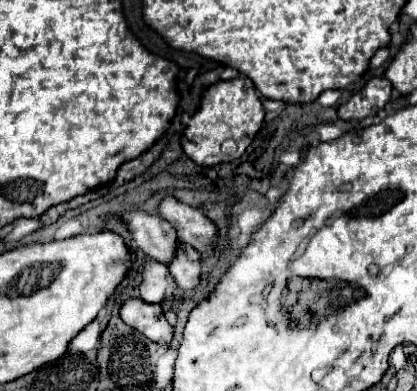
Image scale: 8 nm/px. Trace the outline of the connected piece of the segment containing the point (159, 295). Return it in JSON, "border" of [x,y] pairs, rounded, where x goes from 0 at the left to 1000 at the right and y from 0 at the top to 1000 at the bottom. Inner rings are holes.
{"border":[[[350,665],[345,716],[336,726],[336,762],[360,777],[388,777],[398,762],[403,737],[417,726],[412,701],[398,675],[374,665]]]}

